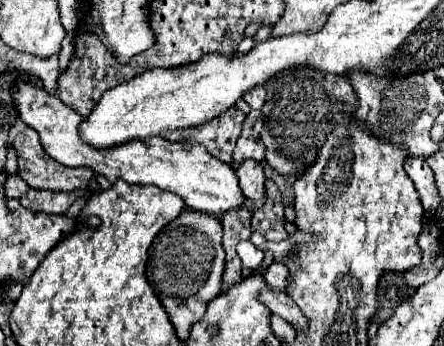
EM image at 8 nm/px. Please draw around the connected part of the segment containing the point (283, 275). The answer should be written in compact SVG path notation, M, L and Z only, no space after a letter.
M274 262L266 270L264 278L271 288L286 292L290 273L284 264Z

